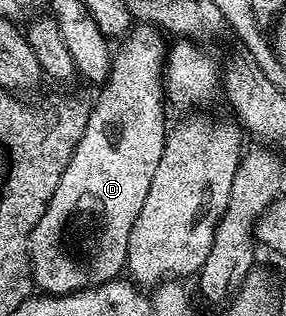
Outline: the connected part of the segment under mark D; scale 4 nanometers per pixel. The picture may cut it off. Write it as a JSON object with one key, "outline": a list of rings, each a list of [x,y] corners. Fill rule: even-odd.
{"outline":[[[135,26],[128,31],[123,44],[118,49],[114,49],[110,72],[107,75],[106,84],[102,85],[99,101],[87,112],[87,125],[85,134],[81,142],[77,142],[77,150],[73,150],[73,158],[69,158],[69,166],[65,166],[65,174],[61,174],[61,182],[57,182],[57,190],[53,190],[53,198],[41,214],[41,222],[31,232],[31,242],[29,251],[31,254],[31,278],[34,287],[40,293],[49,296],[67,296],[71,292],[84,292],[87,288],[96,288],[99,284],[104,284],[116,279],[124,271],[127,262],[127,247],[129,246],[129,230],[133,230],[133,222],[137,222],[137,213],[149,194],[149,185],[153,183],[153,173],[157,171],[157,162],[161,162],[161,150],[167,141],[168,125],[163,125],[163,108],[165,109],[165,93],[163,90],[163,70],[165,67],[165,43],[158,31],[151,26]]]}

